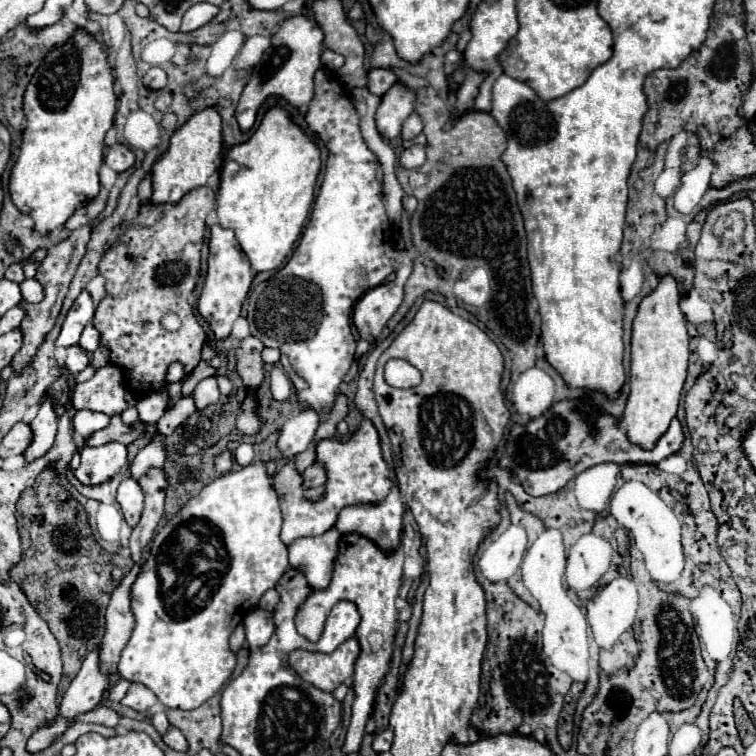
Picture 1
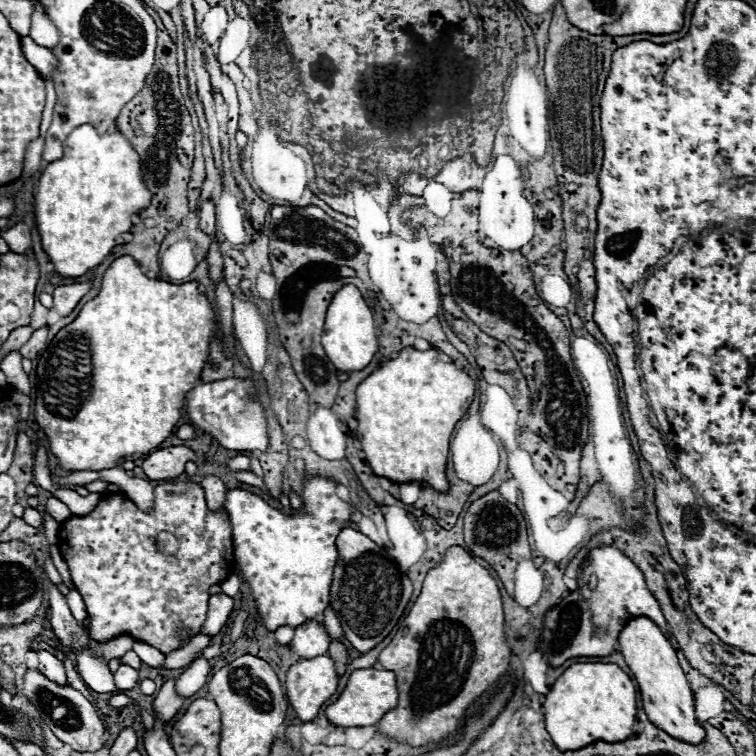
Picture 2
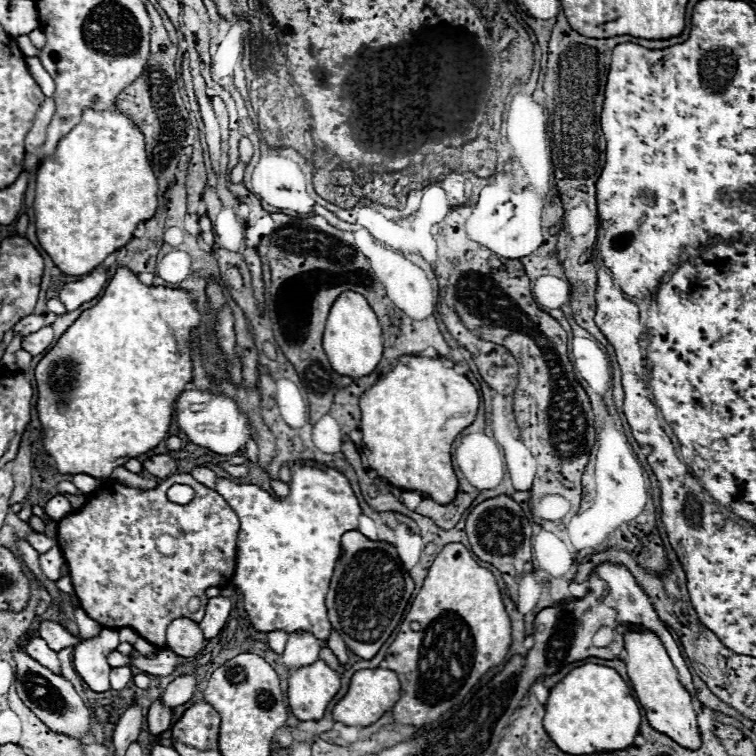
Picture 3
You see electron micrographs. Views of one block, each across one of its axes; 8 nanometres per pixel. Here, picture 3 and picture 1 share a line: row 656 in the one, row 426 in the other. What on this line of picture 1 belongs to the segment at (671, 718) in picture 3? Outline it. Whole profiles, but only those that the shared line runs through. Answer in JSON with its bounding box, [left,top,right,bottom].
[622,276,688,450]

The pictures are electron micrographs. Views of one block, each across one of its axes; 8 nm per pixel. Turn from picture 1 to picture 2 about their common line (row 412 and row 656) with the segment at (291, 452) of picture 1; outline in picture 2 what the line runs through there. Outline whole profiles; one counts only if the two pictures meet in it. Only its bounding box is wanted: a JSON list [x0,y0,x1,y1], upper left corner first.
[290,622,330,660]

